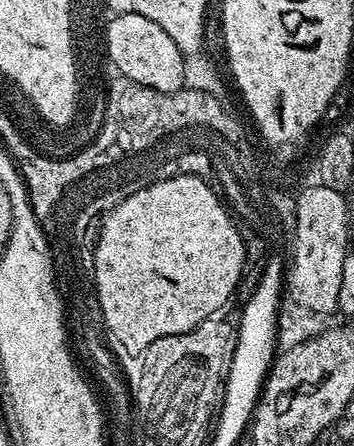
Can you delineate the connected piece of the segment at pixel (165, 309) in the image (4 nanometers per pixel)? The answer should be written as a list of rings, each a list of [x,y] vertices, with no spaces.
[[[192,173],[179,175],[177,179],[172,179],[166,184],[153,187],[143,194],[137,195],[133,201],[126,202],[121,210],[113,214],[106,226],[105,236],[102,238],[101,251],[98,255],[98,282],[101,282],[101,289],[98,291],[98,302],[102,308],[102,316],[105,318],[105,328],[107,332],[115,332],[119,336],[116,345],[121,347],[127,344],[124,353],[129,356],[140,356],[155,340],[163,336],[175,336],[194,330],[200,322],[210,320],[229,302],[229,297],[233,294],[233,289],[237,286],[237,281],[241,278],[241,269],[247,262],[244,240],[237,228],[237,223],[231,217],[226,203],[219,197],[218,191],[208,186],[203,179],[197,178]]]

